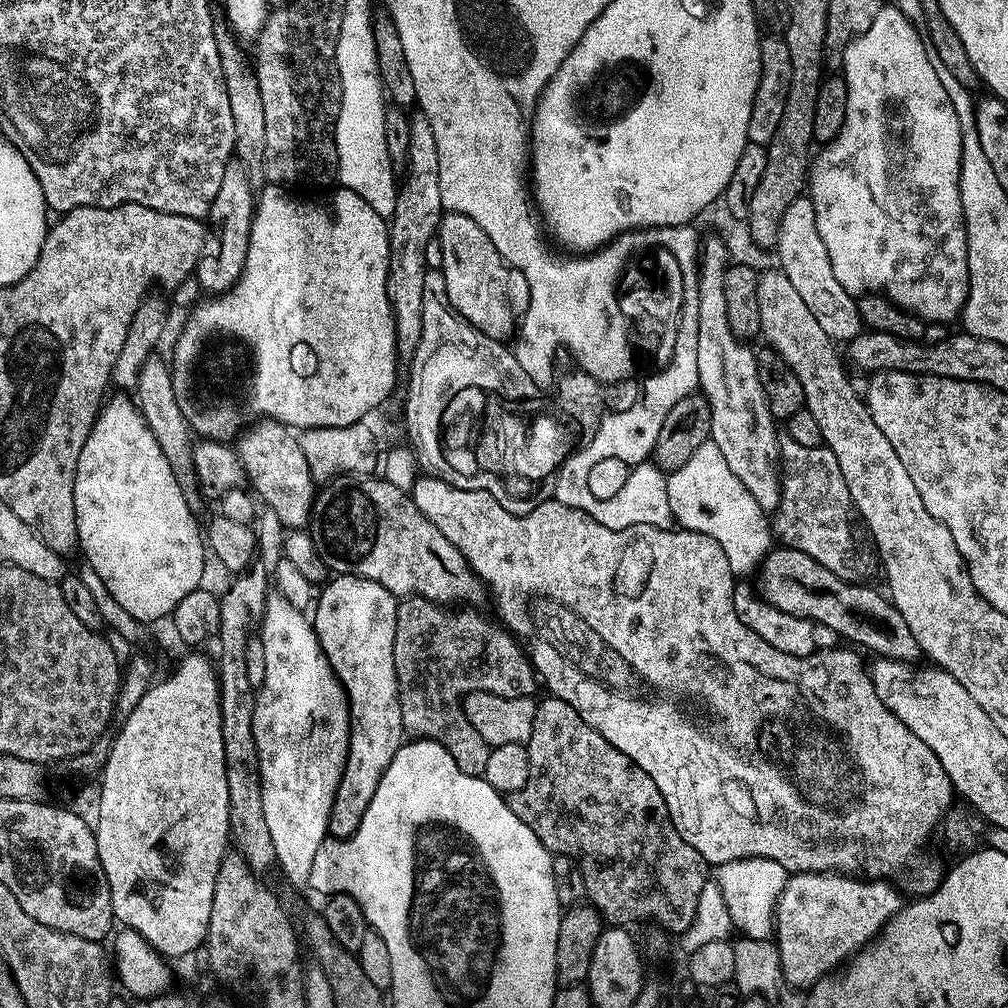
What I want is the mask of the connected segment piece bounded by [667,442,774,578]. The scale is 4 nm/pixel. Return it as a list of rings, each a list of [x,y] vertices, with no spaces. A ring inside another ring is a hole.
[[[716,444],[698,447],[684,466],[671,472],[667,482],[672,519],[681,529],[699,530],[716,539],[737,577],[744,578],[747,572],[759,569],[766,550],[774,544],[769,517],[742,482],[734,478],[734,470],[730,470]]]

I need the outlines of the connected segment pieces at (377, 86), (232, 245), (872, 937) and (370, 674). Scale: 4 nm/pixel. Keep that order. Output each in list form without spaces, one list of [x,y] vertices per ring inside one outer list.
[[[349,7],[342,18],[340,33],[336,39],[336,75],[340,82],[340,112],[336,115],[336,153],[340,170],[338,180],[347,191],[355,192],[371,208],[380,204],[380,163],[385,163],[384,109],[386,93],[380,83],[380,67],[376,64],[376,33],[373,21],[362,9]]]
[[[229,162],[224,165],[224,173],[222,174],[222,182],[218,186],[218,194],[214,198],[214,202],[210,206],[206,220],[216,231],[216,240],[220,243],[220,252],[212,252],[205,250],[200,256],[200,261],[196,263],[194,280],[197,280],[202,287],[205,288],[205,293],[219,294],[229,292],[229,290],[240,281],[240,275],[244,269],[246,262],[246,250],[248,249],[250,226],[252,225],[252,213],[254,211],[254,185],[248,172],[238,162]]]
[[[798,872],[789,875],[788,885],[780,895],[780,901],[776,903],[776,927],[774,929],[774,943],[780,952],[780,968],[784,971],[784,980],[787,983],[797,984],[803,990],[811,989],[820,980],[831,977],[836,967],[847,965],[857,954],[864,951],[869,944],[873,943],[883,933],[888,921],[900,911],[902,901],[892,886],[874,886],[873,881],[867,878],[849,878],[843,874],[829,874],[826,872]]]
[[[337,575],[323,585],[322,591],[314,604],[316,636],[330,666],[346,685],[352,713],[348,764],[342,784],[346,792],[348,788],[349,798],[364,810],[374,798],[394,754],[406,740],[394,662],[398,600],[387,583],[362,576]]]

